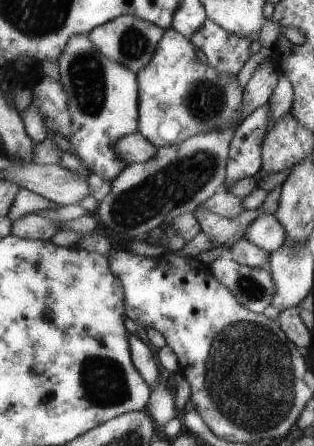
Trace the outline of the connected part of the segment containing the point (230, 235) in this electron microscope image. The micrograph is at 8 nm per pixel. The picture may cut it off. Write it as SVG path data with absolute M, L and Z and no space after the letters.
M242 210L232 218L194 211L194 217L204 236L212 243L212 248L218 248L220 251L220 249L230 250L233 244L245 237L250 223L257 217L257 211Z

